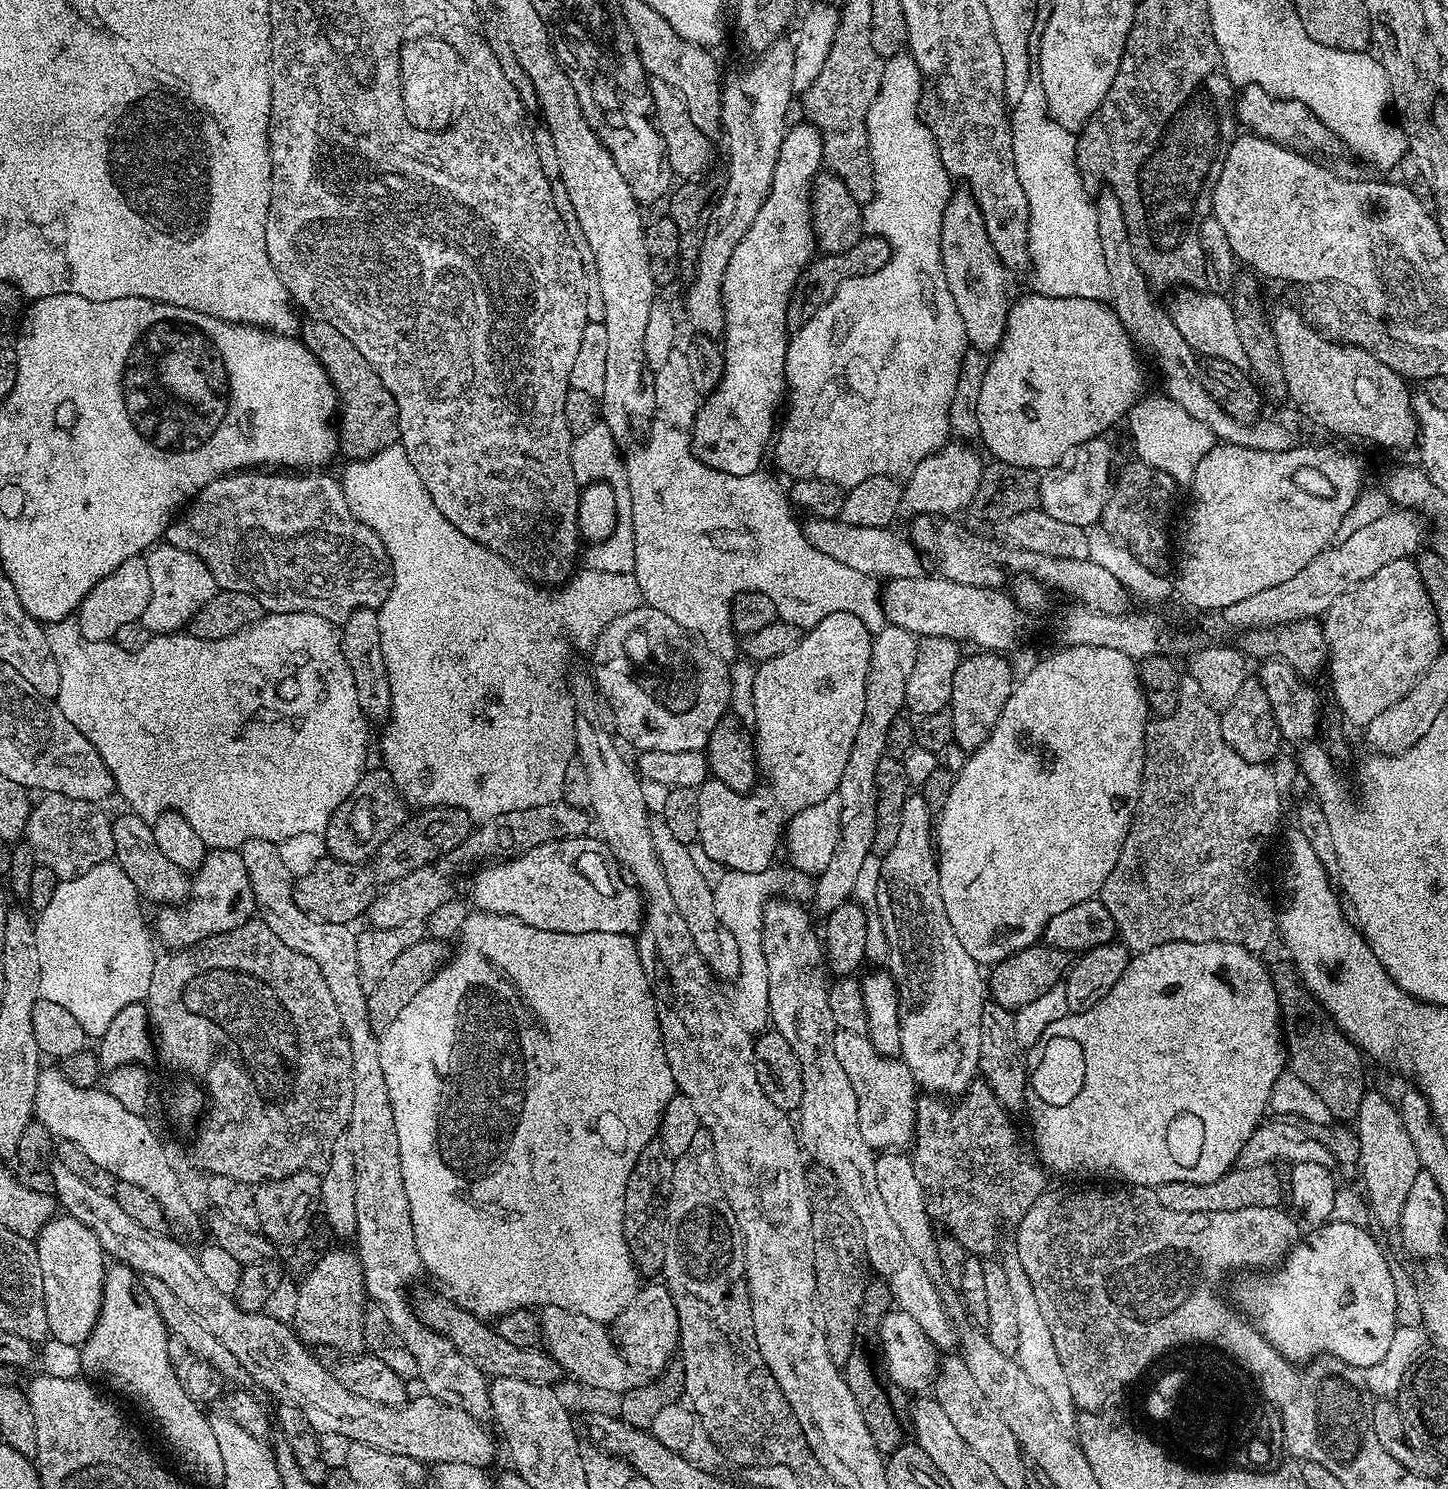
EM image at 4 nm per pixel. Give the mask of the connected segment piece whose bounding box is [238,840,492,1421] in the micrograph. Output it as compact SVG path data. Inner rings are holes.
M251 840L246 842L239 848L240 857L242 862L246 862L246 874L250 874L250 886L254 890L254 898L256 899L256 907L259 915L262 917L263 923L270 926L270 930L274 930L274 934L278 934L278 938L282 938L282 942L286 942L286 946L290 946L290 950L294 950L303 958L305 961L311 962L318 966L320 976L326 982L326 990L330 990L330 998L334 1002L334 1006L338 1006L338 1018L342 1022L344 1027L344 1036L350 1042L350 1054L352 1055L352 1065L354 1066L354 1107L350 1109L350 1122L346 1129L346 1135L350 1146L354 1150L354 1210L358 1217L358 1226L356 1227L356 1235L354 1237L354 1248L360 1258L360 1265L364 1271L364 1290L367 1299L373 1304L382 1306L382 1310L386 1310L386 1318L390 1318L391 1324L394 1326L394 1330L398 1330L398 1334L402 1337L402 1342L406 1342L406 1346L410 1350L410 1354L414 1354L414 1362L418 1362L418 1380L419 1383L424 1383L423 1391L429 1396L438 1398L442 1402L446 1402L450 1406L458 1406L458 1410L466 1410L466 1414L473 1416L475 1420L483 1421L486 1418L492 1416L492 1403L490 1402L490 1394L488 1393L490 1387L489 1377L485 1376L482 1370L478 1370L478 1366L474 1366L474 1362L470 1362L466 1358L462 1358L462 1354L458 1354L458 1350L454 1350L454 1346L451 1342L446 1339L442 1334L438 1334L434 1330L430 1330L416 1317L416 1313L412 1311L412 1302L410 1299L410 1292L407 1292L407 1288L411 1289L419 1276L422 1276L422 1265L420 1263L420 1255L418 1254L418 1246L414 1242L414 1222L410 1222L410 1202L406 1202L406 1186L402 1182L402 1162L400 1161L400 1151L398 1150L398 1136L394 1130L394 1114L392 1107L390 1106L390 1098L388 1091L386 1090L386 1080L382 1074L382 1066L380 1065L380 1041L377 1033L373 1032L370 1026L370 1014L368 1013L368 992L366 991L366 985L361 980L358 974L358 950L356 949L356 938L357 933L351 932L353 929L347 924L335 924L334 922L326 922L325 920L317 920L316 917L306 914L301 910L292 897L292 885L294 883L294 877L290 870L286 868L285 863L282 862L282 854L280 853L279 847L271 840Z

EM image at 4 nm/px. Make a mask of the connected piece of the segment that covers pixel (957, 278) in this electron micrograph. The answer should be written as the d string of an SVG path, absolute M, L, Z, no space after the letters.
M967 190L953 191L942 214L940 253L942 270L946 274L946 286L950 286L954 306L958 306L958 314L962 314L969 345L973 349L991 353L1002 342L1006 330L1010 307L1007 280L1009 277L1006 275L1004 263L994 252L990 234L986 234L982 210Z

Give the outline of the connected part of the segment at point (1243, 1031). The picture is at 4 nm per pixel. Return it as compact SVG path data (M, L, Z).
M1166 942L1162 946L1154 946L1154 950L1135 953L1128 961L1124 976L1118 978L1118 982L1114 982L1114 986L1110 989L1110 994L1106 994L1106 998L1102 998L1102 1002L1098 1002L1093 1008L1085 1012L1074 1012L1058 1018L1058 1022L1050 1022L1050 1026L1046 1026L1046 1030L1042 1030L1042 1038L1038 1038L1038 1042L1031 1045L1030 1051L1027 1053L1029 1074L1026 1108L1032 1111L1032 1132L1036 1135L1034 1148L1041 1161L1053 1173L1055 1173L1054 1171L1113 1172L1114 1175L1121 1176L1124 1179L1121 1181L1127 1182L1132 1186L1155 1186L1166 1182L1198 1182L1201 1184L1202 1182L1214 1182L1218 1178L1222 1178L1222 1174L1232 1171L1234 1165L1239 1161L1240 1151L1246 1146L1250 1134L1254 1134L1256 1127L1265 1119L1264 1112L1269 1111L1268 1099L1270 1098L1270 1090L1274 1090L1274 1082L1286 1070L1284 1029L1280 1022L1278 998L1274 994L1272 973L1266 967L1266 964L1264 968L1264 964L1260 959L1261 957L1257 953L1247 952L1242 946L1231 944L1230 942Z

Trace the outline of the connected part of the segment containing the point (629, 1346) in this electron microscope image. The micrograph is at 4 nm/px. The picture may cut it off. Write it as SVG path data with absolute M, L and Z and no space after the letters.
M662 1282L647 1284L650 1285L643 1285L630 1306L613 1321L612 1333L624 1359L632 1367L639 1371L652 1372L650 1374L658 1374L669 1365L671 1356L679 1349L680 1318L667 1285Z

